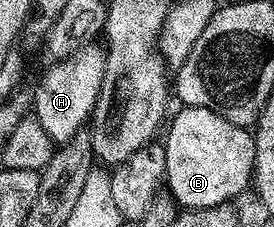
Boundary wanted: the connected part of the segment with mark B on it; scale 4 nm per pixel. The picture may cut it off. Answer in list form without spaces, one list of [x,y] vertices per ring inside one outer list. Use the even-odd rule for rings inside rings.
[[[189,105],[187,107],[181,108],[179,110],[181,113],[177,115],[176,118],[171,121],[167,126],[168,138],[162,141],[164,150],[166,151],[166,189],[167,192],[172,192],[170,194],[171,200],[175,202],[181,210],[187,211],[190,209],[205,209],[206,207],[218,207],[219,205],[227,205],[229,203],[235,202],[235,197],[243,191],[244,188],[249,188],[250,182],[254,177],[254,170],[256,168],[256,138],[251,132],[243,125],[235,125],[230,123],[230,119],[222,119],[222,115],[218,115],[214,111],[209,109],[203,109],[197,105]]]

